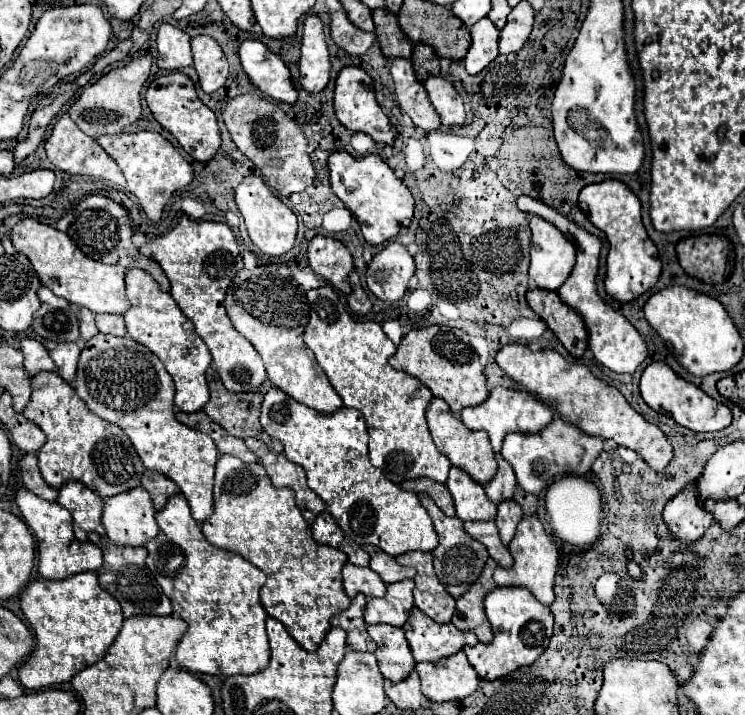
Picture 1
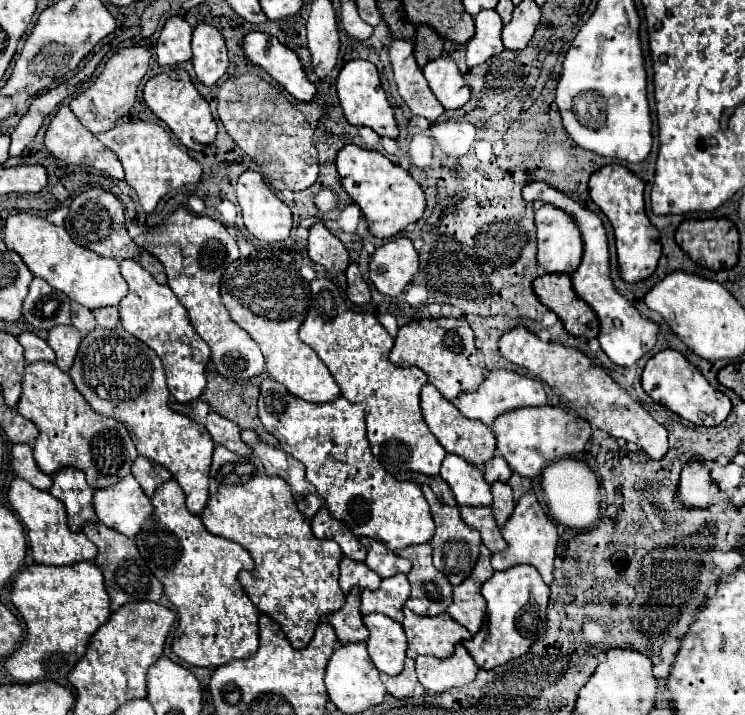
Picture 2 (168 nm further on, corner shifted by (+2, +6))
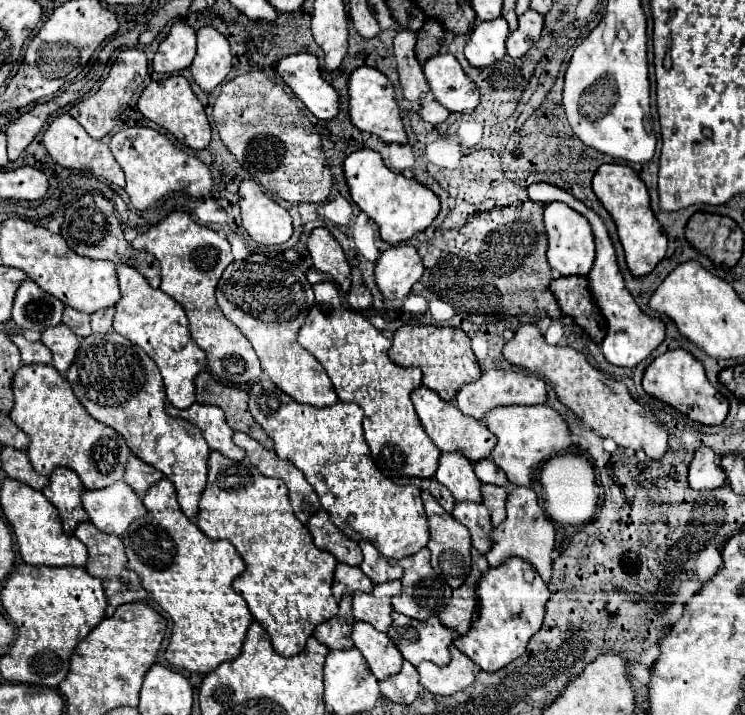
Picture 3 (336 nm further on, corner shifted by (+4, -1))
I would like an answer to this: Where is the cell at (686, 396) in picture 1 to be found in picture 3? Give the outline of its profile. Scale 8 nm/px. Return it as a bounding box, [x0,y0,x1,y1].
[642,350,728,426]

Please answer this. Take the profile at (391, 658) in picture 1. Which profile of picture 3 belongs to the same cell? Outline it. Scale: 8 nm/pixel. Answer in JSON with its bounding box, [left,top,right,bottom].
[352,622,404,680]

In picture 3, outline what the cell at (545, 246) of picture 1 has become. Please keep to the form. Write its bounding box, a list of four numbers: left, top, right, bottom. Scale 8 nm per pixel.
[544,202,594,276]

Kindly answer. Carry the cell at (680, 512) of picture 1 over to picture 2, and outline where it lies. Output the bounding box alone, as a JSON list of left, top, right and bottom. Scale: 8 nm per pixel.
[678,461,718,507]

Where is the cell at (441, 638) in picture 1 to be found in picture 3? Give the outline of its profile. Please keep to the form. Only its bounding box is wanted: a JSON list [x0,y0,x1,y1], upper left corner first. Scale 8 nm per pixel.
[388,612,460,666]

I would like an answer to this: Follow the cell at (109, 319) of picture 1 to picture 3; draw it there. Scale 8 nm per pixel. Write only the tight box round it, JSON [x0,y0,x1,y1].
[92,308,114,332]

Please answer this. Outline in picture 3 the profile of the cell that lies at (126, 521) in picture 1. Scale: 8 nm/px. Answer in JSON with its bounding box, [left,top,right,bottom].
[82,482,146,536]

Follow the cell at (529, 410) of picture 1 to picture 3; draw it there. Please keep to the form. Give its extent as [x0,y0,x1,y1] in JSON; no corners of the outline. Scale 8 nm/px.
[456,370,546,420]

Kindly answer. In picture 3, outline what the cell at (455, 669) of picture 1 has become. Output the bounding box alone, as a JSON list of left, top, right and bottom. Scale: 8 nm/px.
[418,646,474,696]

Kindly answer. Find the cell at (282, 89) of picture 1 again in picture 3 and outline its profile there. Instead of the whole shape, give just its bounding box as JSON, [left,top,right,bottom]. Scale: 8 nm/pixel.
[274,54,338,120]

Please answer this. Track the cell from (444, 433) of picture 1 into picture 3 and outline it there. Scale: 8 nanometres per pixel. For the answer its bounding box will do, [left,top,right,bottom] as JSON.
[412,386,496,462]

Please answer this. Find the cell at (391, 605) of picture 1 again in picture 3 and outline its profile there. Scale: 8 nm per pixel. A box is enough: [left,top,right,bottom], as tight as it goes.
[352,580,402,632]

